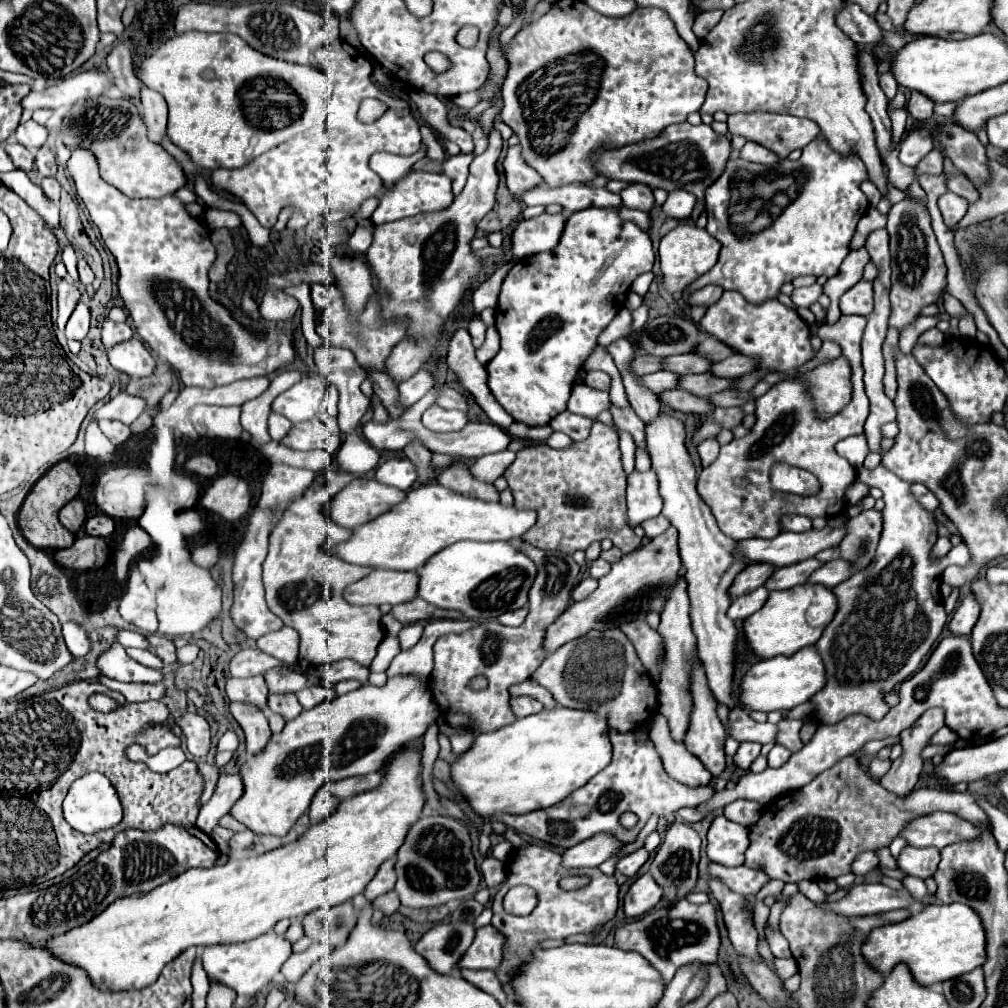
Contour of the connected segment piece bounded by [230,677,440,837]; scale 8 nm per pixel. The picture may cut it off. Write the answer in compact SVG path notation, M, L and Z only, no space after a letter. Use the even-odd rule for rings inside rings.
M392 677L384 687L374 687L368 683L346 695L328 699L316 709L302 711L300 717L286 721L280 733L272 733L268 745L260 753L248 755L240 765L238 773L244 783L244 793L230 809L230 815L246 825L254 835L284 837L294 827L298 817L308 811L312 795L316 795L324 783L380 771L394 753L416 743L426 729L438 721L438 715L440 711L432 699L428 683L416 677Z

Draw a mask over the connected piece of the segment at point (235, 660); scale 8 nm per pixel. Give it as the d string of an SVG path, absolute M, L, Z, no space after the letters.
M240 649L230 659L230 675L232 677L250 677L250 675L264 673L266 669L276 667L276 665L282 665L282 663L264 655L260 649Z

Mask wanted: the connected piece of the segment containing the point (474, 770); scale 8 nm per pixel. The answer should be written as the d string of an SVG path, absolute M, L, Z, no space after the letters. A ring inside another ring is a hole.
M556 707L552 711L542 709L536 715L518 719L512 725L500 727L492 733L476 735L472 747L458 755L456 761L450 765L450 775L452 783L462 793L472 811L488 819L496 813L522 815L560 803L574 789L582 787L584 783L588 783L588 779L602 771L610 763L610 757L612 745L608 739L608 723L602 713Z

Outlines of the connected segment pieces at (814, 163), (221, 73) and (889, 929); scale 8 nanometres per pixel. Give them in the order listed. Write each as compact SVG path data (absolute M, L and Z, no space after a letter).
M816 137L804 147L798 161L782 159L778 165L766 167L744 159L728 161L724 173L706 189L706 231L722 243L718 263L706 275L700 275L686 291L698 291L704 285L720 285L726 291L738 291L752 305L760 305L768 299L776 299L784 283L792 283L800 275L826 275L838 273L840 263L850 253L848 245L854 235L856 223L866 215L870 203L860 189L860 183L868 181L868 173L860 157L852 151L846 157L836 153L822 137Z
M190 31L190 33L176 35L176 37L168 39L166 43L162 43L150 57L140 61L134 67L134 77L140 79L150 89L158 91L166 99L166 103L168 103L168 131L166 131L166 135L170 137L170 141L174 145L178 145L182 151L186 151L190 155L190 159L200 169L242 169L240 163L248 165L250 161L260 157L264 151L270 151L272 147L276 147L282 141L286 141L286 139L310 129L322 117L326 117L328 115L328 101L332 97L332 79L326 73L322 73L322 71L318 71L314 67L304 67L304 65L286 63L286 61L278 61L278 59L272 59L272 57L266 57L266 55L254 51L248 43L244 43L238 35L232 35L232 33L194 33L194 31Z
M952 903L952 905L926 905L922 911L910 915L908 919L892 925L882 925L874 929L874 933L866 935L862 953L872 969L880 969L880 973L888 975L890 969L904 963L908 965L916 983L930 987L934 983L958 977L980 967L986 961L986 937L976 911L968 905Z

